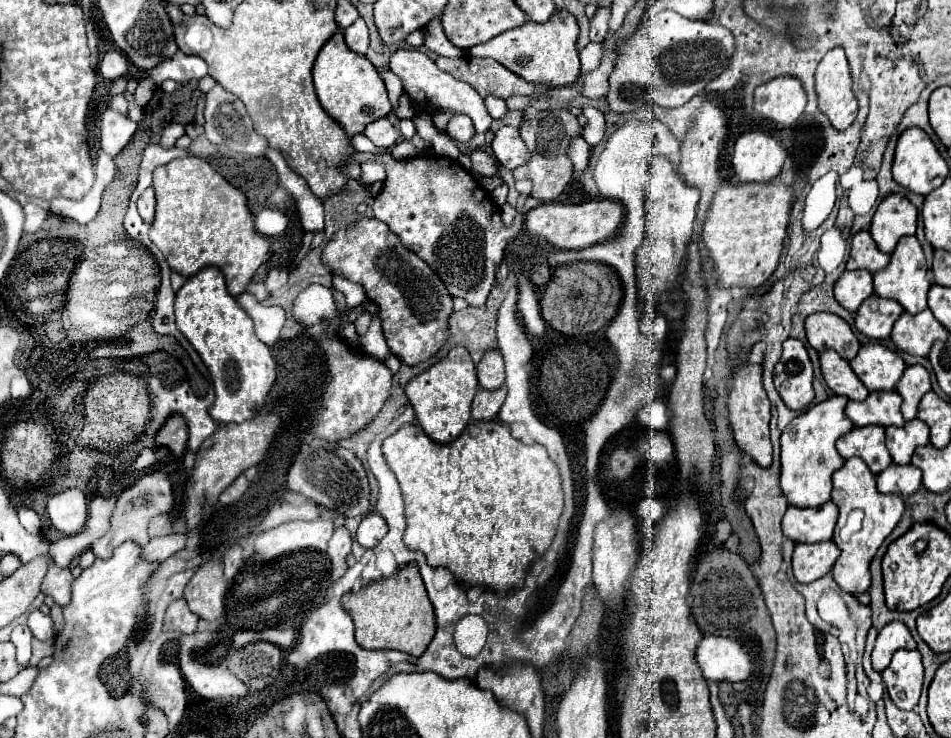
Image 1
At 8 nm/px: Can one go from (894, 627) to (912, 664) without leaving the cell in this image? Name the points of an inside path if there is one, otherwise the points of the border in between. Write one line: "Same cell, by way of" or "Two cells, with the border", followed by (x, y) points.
Two cells, with the border (881, 672), (888, 667), (894, 653), (898, 649), (912, 650), (917, 648)

